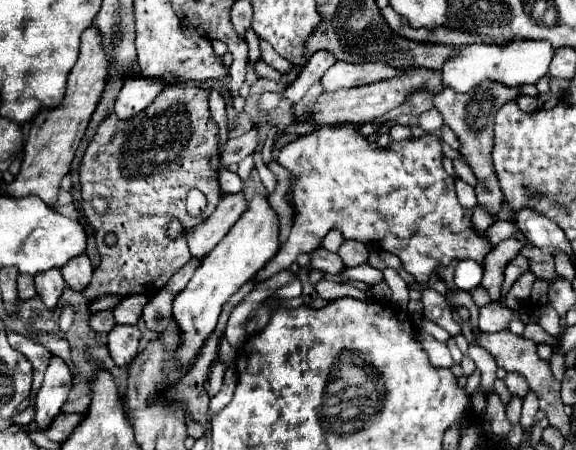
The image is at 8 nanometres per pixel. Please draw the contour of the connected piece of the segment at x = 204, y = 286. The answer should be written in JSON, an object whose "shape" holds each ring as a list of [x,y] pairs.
{"shape":[[[255,195],[249,209],[239,217],[231,231],[217,243],[217,247],[201,261],[199,269],[187,283],[187,287],[173,301],[173,317],[177,321],[181,341],[175,351],[175,361],[185,367],[197,359],[205,339],[215,331],[223,303],[251,277],[255,277],[279,251],[279,223],[277,213],[271,209],[263,195]]]}

